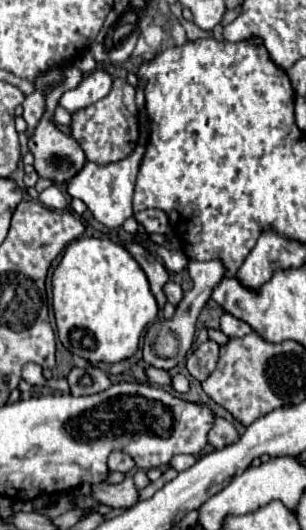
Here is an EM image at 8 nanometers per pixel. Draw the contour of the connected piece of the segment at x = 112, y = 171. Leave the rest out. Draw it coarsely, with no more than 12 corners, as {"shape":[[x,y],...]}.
{"shape":[[144,146],[128,158],[86,162],[68,180],[108,228],[124,224]]}

